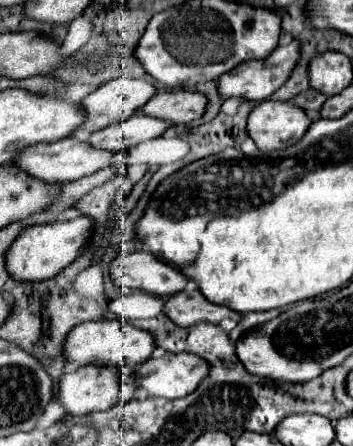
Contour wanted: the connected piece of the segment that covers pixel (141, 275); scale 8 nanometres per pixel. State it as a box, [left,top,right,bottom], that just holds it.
[112,249,190,295]

